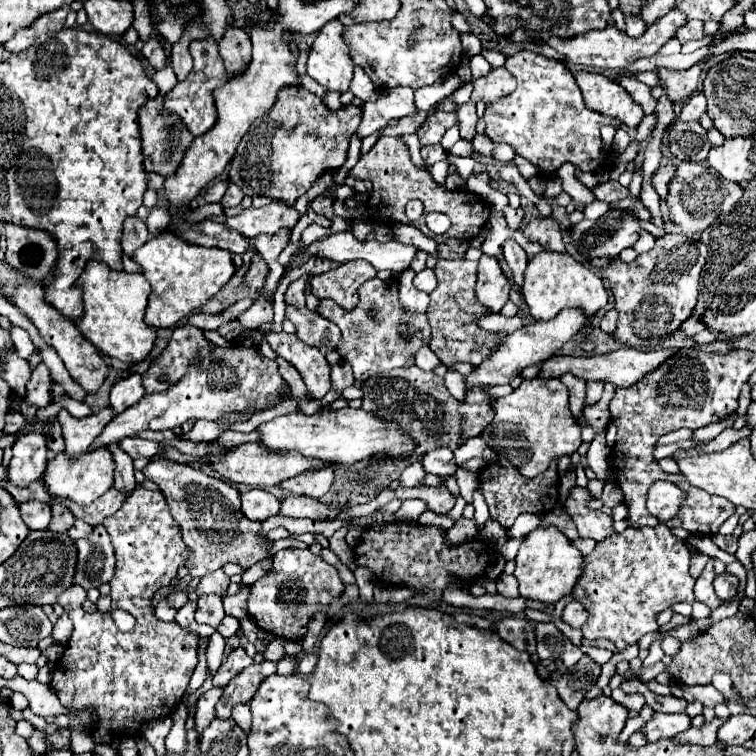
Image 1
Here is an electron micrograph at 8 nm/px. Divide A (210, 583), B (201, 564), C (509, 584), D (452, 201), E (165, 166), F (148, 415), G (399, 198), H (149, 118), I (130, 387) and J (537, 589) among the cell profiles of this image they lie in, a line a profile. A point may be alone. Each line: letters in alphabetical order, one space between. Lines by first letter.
A
B
C
D G
E H
F
I
J

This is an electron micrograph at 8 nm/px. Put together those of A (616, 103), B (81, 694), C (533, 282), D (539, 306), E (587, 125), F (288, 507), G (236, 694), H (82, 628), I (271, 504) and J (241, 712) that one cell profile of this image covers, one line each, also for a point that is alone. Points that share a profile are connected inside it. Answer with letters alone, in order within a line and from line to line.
A
B H
C D
E
F
G
I
J

